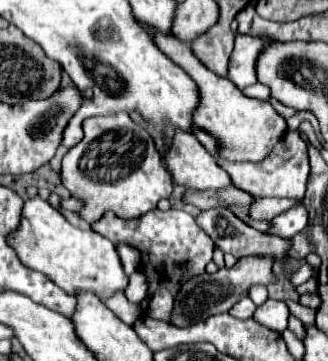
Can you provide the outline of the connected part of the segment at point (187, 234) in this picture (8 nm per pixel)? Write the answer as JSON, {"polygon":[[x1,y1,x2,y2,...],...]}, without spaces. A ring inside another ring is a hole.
{"polygon":[[153,208,153,210,145,212,145,216,139,216,137,220,121,220,119,216,107,212,99,222,93,224,93,230,103,236,109,236,109,240,115,244,127,242,127,244,139,248,141,270,147,274,147,280,149,280,149,294,141,302,143,316,151,316,151,318,159,318,159,320,169,320,171,308,173,308,173,298,175,298,177,290,189,276,203,272,203,268,211,260,213,248,215,248,213,240,197,226,197,222,191,214,187,214,183,210,173,210,173,208,167,212]]}

